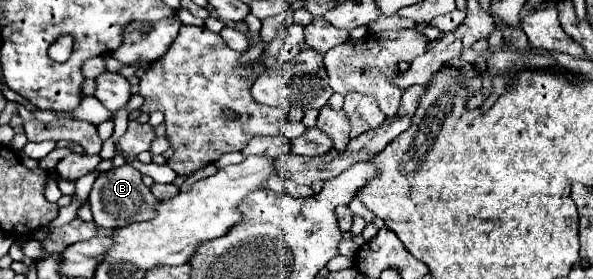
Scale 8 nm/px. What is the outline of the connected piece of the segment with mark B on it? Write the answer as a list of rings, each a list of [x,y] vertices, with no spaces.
[[[123,164],[119,168],[111,168],[107,172],[101,172],[95,178],[93,190],[89,194],[89,206],[91,206],[91,212],[93,212],[95,224],[99,228],[115,228],[115,226],[123,228],[123,226],[129,226],[133,222],[149,220],[145,216],[147,216],[147,212],[151,216],[155,216],[157,204],[159,204],[159,200],[143,184],[143,174],[137,168],[133,168],[131,164]]]

